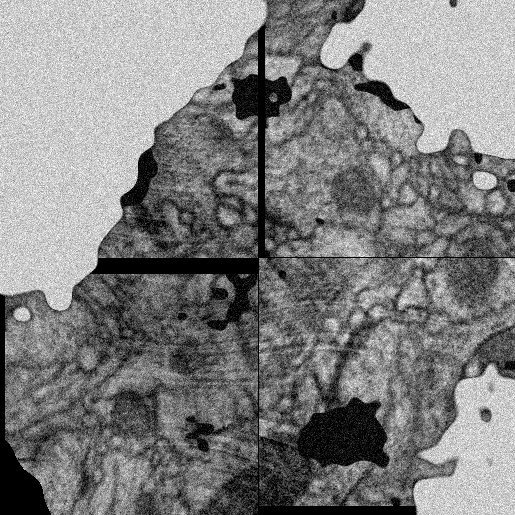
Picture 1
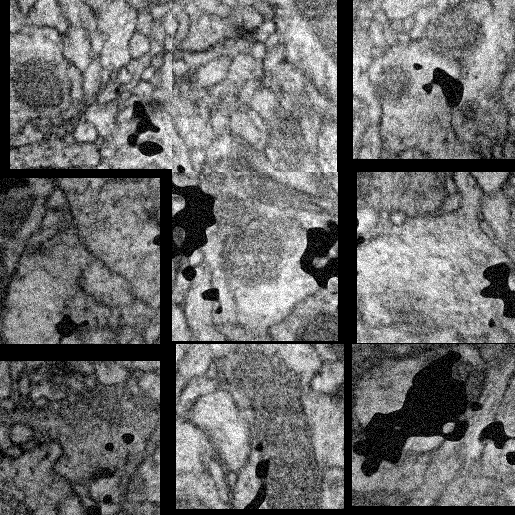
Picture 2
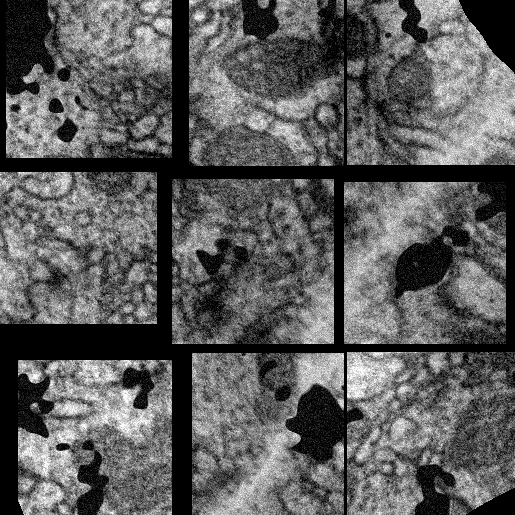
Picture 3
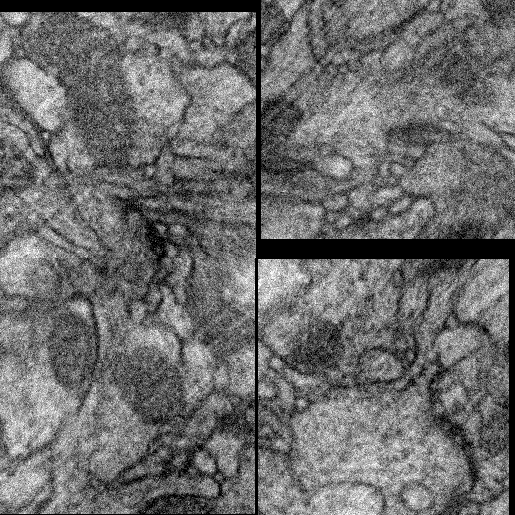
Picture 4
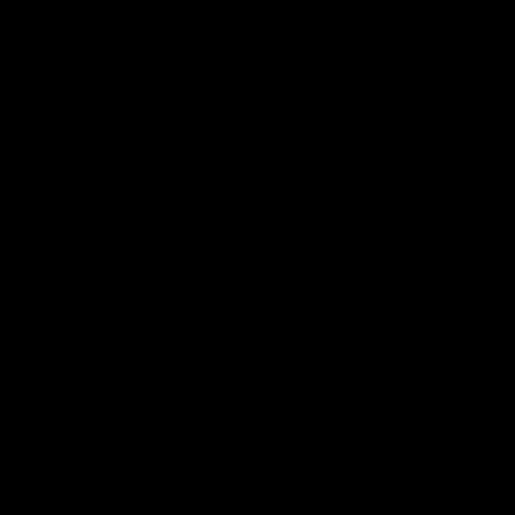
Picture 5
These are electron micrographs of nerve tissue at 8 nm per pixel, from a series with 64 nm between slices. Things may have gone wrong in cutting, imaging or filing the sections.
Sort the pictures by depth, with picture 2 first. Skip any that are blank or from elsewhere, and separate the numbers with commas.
2, 1, 4, 3

